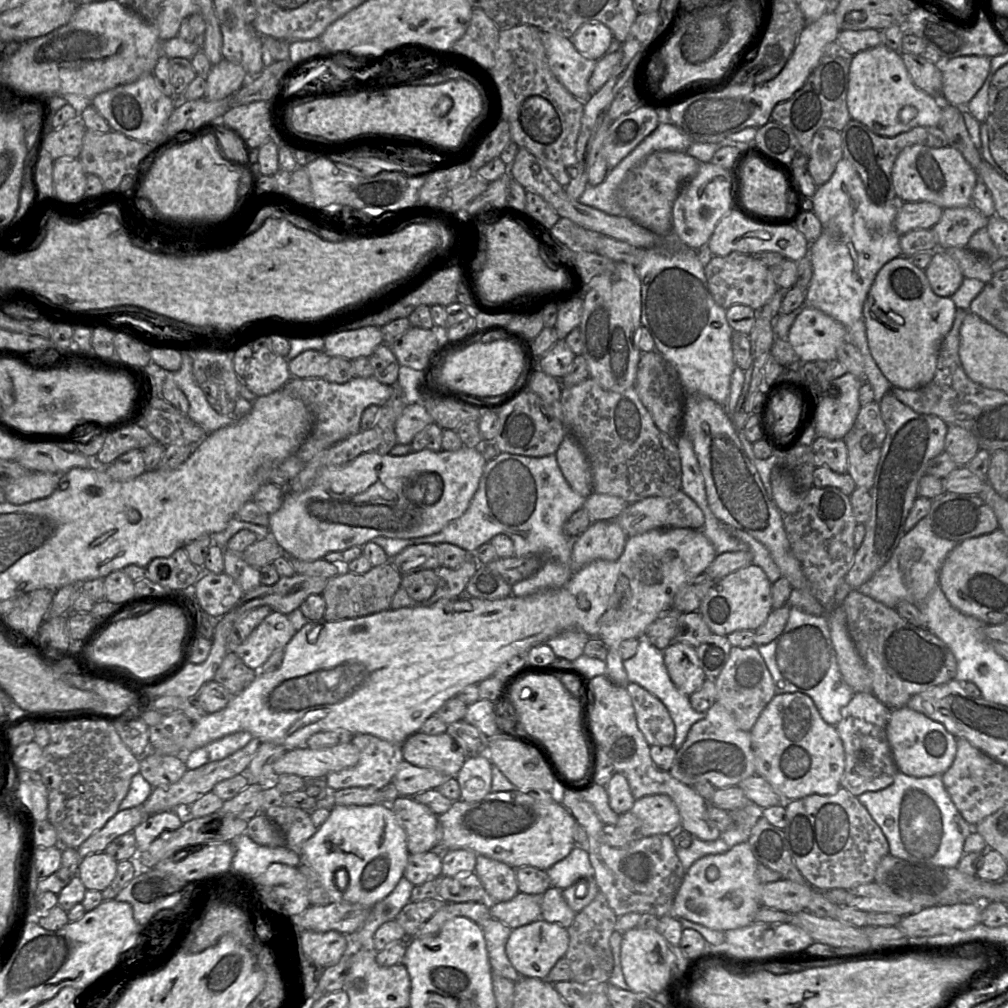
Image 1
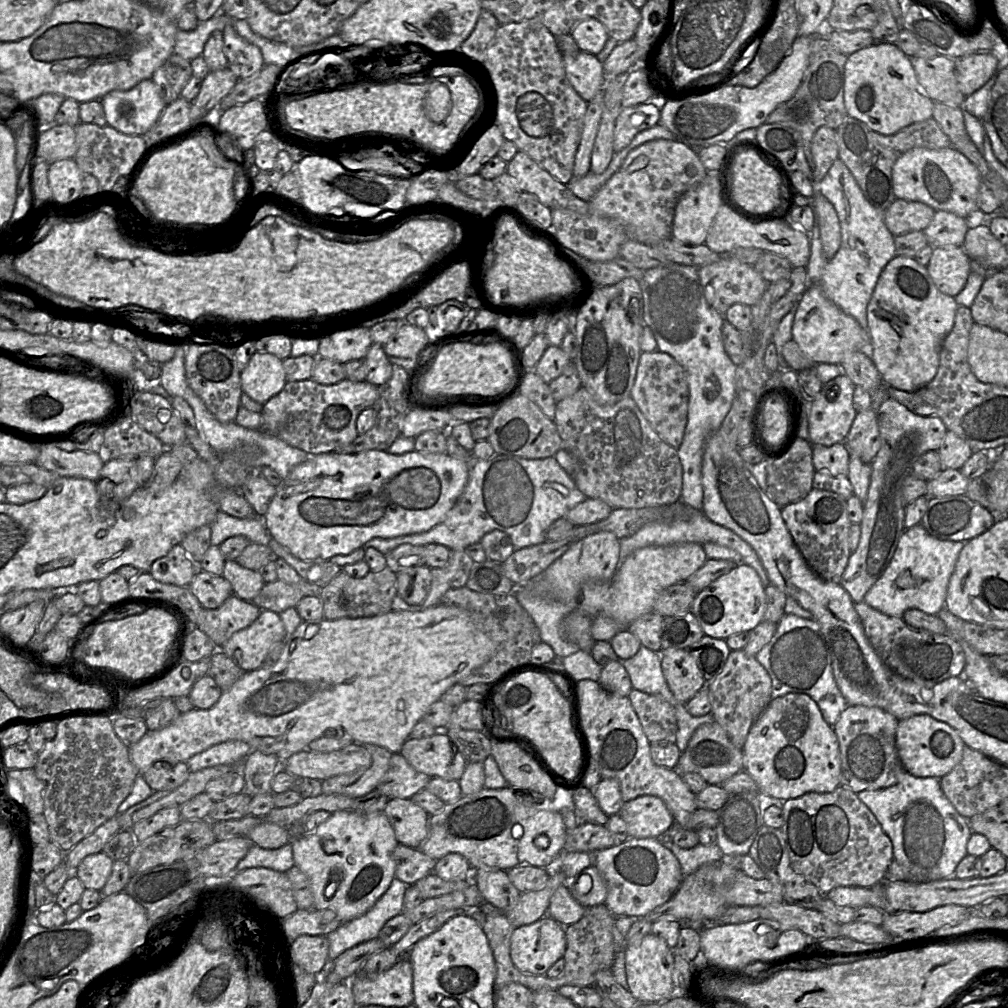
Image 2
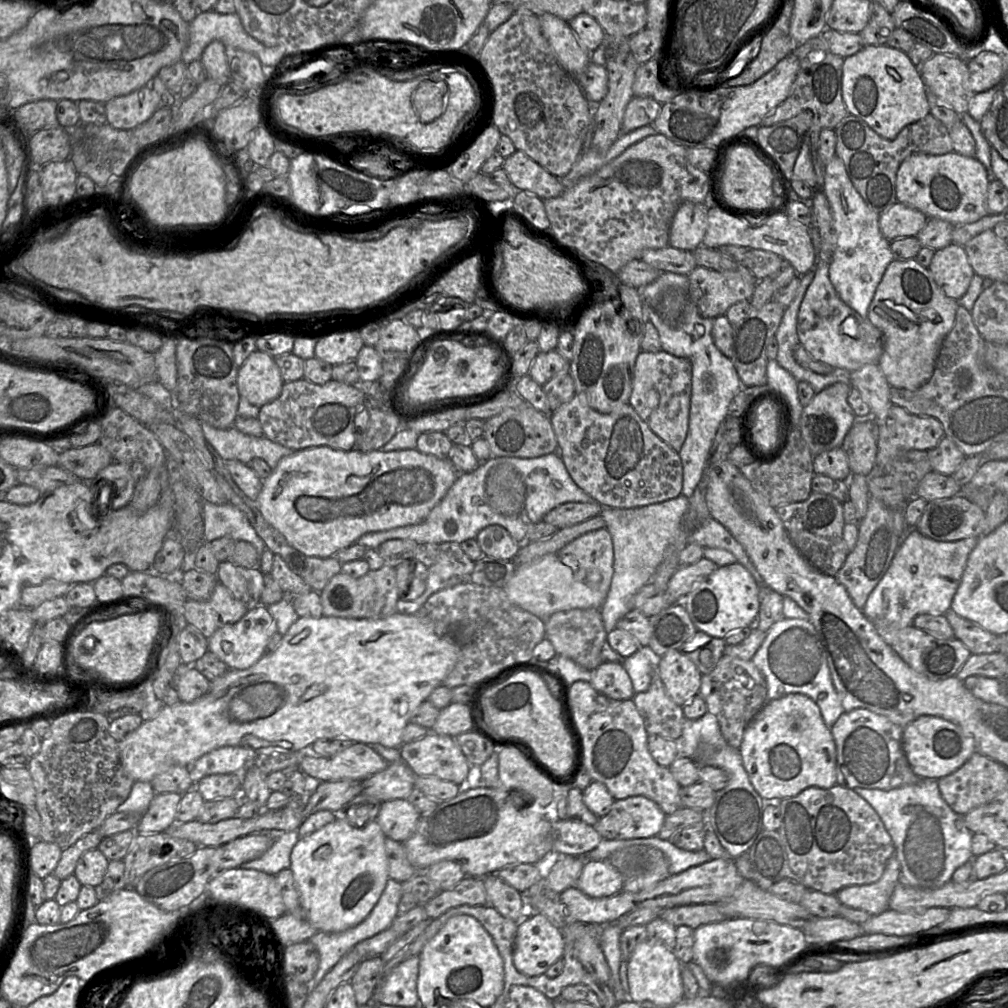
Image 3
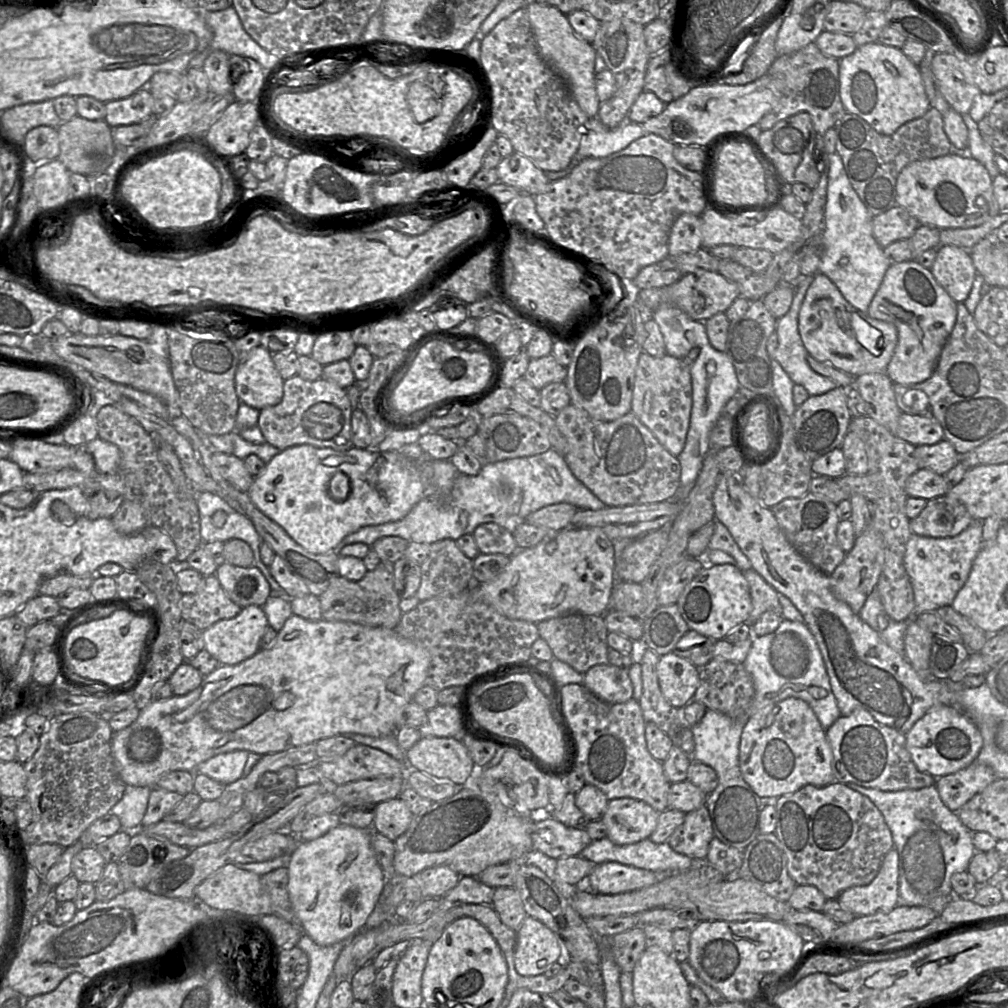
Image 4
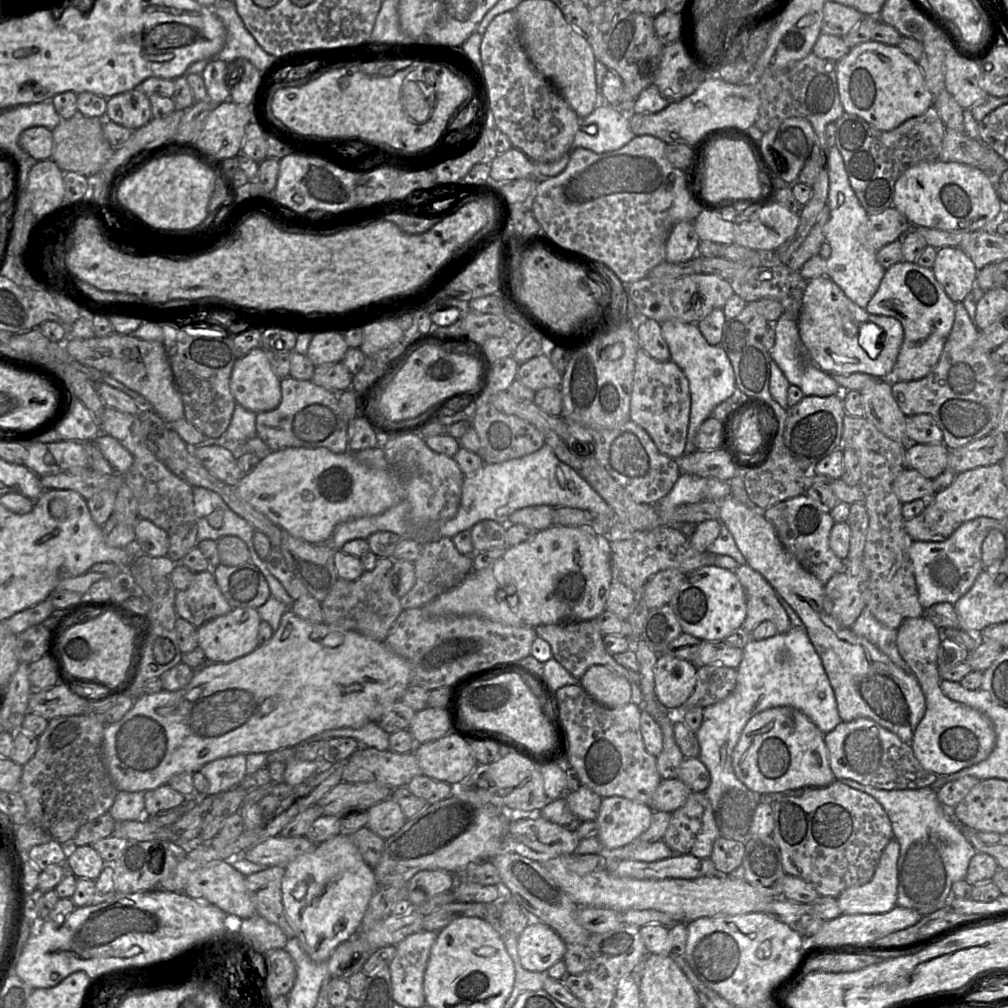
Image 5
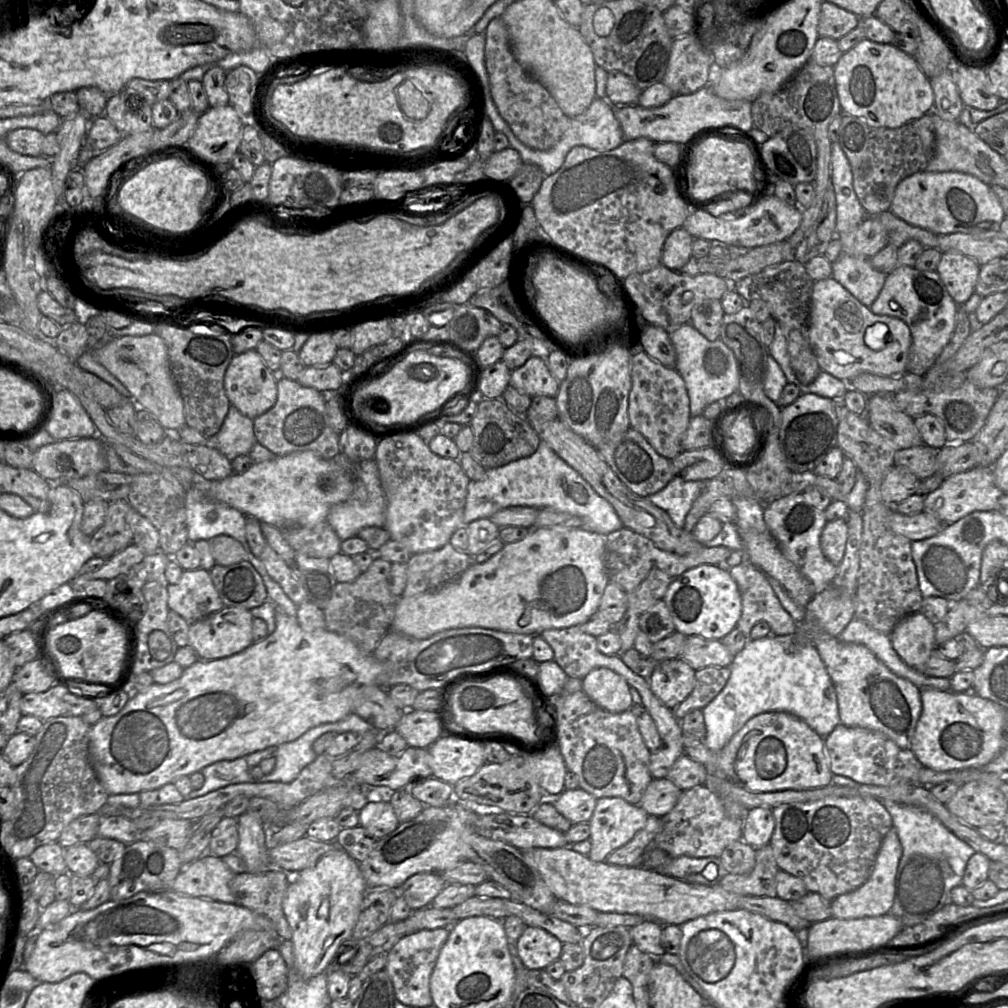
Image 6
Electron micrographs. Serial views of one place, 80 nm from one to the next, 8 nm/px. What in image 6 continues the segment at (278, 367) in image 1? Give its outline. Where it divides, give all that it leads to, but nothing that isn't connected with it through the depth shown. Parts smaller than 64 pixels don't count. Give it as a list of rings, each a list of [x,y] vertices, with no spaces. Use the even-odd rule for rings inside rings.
[[[256,349],[235,354],[224,375],[224,389],[230,404],[251,419],[264,414],[274,406],[278,394],[277,382],[278,374],[269,369]]]

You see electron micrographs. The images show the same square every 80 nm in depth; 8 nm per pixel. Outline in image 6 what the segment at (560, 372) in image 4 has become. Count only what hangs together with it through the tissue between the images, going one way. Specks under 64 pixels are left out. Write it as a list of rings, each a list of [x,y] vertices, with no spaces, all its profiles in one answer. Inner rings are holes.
[[[532,355],[524,365],[511,371],[509,385],[531,398],[556,397],[560,382],[550,373],[544,358]]]

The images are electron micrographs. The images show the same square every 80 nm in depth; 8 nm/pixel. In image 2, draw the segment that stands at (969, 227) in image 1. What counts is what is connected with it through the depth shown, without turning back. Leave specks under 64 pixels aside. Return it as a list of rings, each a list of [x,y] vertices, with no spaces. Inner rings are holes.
[[[939,210],[935,212],[932,221],[923,232],[928,244],[934,248],[941,246],[962,247],[968,229],[966,218]]]

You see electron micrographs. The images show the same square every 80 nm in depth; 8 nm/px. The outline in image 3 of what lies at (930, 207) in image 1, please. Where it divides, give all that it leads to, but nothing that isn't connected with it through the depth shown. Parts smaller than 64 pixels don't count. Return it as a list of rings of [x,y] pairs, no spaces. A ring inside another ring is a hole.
[[[896,202],[879,216],[879,228],[889,241],[900,237],[916,236],[928,221],[919,210]]]

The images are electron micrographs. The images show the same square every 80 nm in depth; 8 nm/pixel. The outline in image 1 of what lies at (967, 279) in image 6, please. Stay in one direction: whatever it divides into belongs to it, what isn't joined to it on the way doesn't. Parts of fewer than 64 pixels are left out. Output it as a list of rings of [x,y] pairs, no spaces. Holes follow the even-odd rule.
[[[937,248],[932,252],[931,261],[924,271],[933,292],[941,297],[951,297],[964,279],[957,262],[942,248]]]

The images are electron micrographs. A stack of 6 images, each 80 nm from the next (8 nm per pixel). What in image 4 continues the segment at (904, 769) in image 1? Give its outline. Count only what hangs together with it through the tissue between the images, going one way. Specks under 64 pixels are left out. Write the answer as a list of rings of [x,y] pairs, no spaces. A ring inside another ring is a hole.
[[[936,705],[905,734],[906,748],[918,771],[935,778],[954,774],[968,767],[979,755],[983,738],[976,724],[960,709]]]

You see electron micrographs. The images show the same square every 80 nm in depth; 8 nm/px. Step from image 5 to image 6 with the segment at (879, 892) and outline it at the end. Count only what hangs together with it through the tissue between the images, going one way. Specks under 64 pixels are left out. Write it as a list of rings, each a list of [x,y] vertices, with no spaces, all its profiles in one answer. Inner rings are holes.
[[[892,827],[883,838],[874,866],[868,879],[853,891],[841,894],[830,902],[832,917],[856,919],[885,915],[893,906],[896,892],[896,874],[903,853],[897,831]]]

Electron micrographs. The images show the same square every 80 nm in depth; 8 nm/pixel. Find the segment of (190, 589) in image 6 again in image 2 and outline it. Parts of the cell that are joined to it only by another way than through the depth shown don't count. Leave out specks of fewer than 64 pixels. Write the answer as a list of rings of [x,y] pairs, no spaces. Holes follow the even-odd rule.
[[[233,594],[218,608],[204,608],[204,622],[197,627],[218,647],[235,632],[252,624],[260,613],[261,609],[252,601],[240,599]]]

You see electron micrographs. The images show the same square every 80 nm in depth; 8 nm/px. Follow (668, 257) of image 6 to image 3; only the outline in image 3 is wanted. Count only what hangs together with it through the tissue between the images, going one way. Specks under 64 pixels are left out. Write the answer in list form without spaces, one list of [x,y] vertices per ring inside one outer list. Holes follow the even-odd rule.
[[[682,203],[672,220],[669,246],[692,252],[702,245],[708,226],[709,207],[708,203]]]

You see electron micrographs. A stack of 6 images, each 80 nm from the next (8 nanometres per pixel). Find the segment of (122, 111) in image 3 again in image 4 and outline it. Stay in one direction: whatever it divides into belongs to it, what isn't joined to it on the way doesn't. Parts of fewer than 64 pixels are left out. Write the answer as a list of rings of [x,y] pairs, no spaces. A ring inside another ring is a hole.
[[[148,87],[132,95],[105,102],[105,121],[110,127],[137,123],[153,115],[153,97]]]

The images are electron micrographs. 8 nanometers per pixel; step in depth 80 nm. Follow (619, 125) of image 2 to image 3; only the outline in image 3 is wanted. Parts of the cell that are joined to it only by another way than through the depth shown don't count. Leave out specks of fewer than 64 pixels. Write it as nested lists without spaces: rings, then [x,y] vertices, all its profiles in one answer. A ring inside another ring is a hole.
[[[633,97],[625,109],[621,133],[651,125],[659,115],[661,108],[662,105],[653,98]]]

